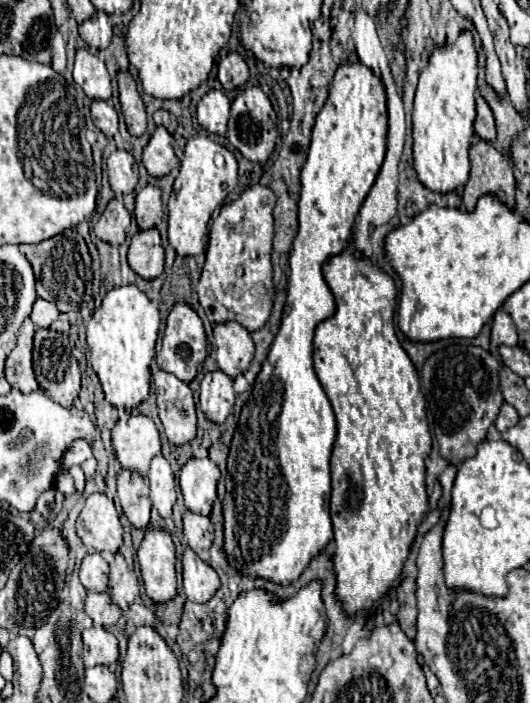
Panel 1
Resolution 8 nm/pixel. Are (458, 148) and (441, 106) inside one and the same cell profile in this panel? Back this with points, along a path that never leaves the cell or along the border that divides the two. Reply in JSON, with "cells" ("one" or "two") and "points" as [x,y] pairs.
{"cells":"one","points":[[442,117]]}

